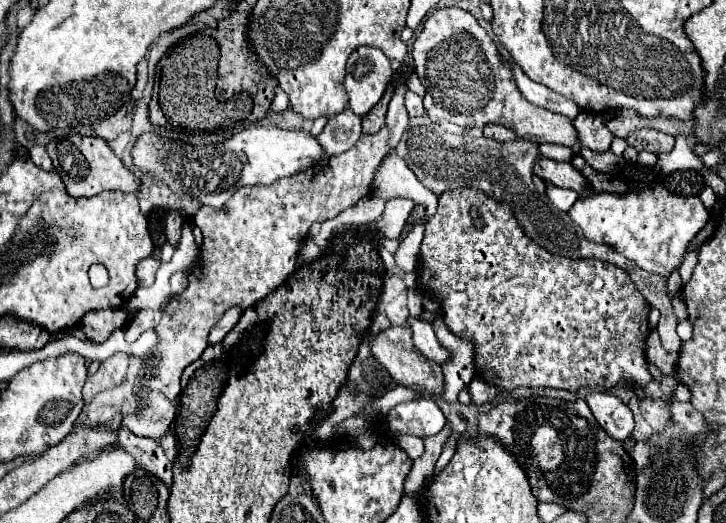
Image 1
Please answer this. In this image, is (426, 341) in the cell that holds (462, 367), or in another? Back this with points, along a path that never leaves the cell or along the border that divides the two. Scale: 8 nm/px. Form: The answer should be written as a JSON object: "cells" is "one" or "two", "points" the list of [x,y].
{"cells":"two","points":[[432,324],[432,326],[434,327],[434,332],[438,337],[438,340],[452,353],[452,357],[449,363],[441,365]]}

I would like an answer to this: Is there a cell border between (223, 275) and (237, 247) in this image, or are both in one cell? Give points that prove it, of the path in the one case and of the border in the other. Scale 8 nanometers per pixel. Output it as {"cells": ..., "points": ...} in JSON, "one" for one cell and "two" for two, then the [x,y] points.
{"cells":"one","points":[[237,264]]}

